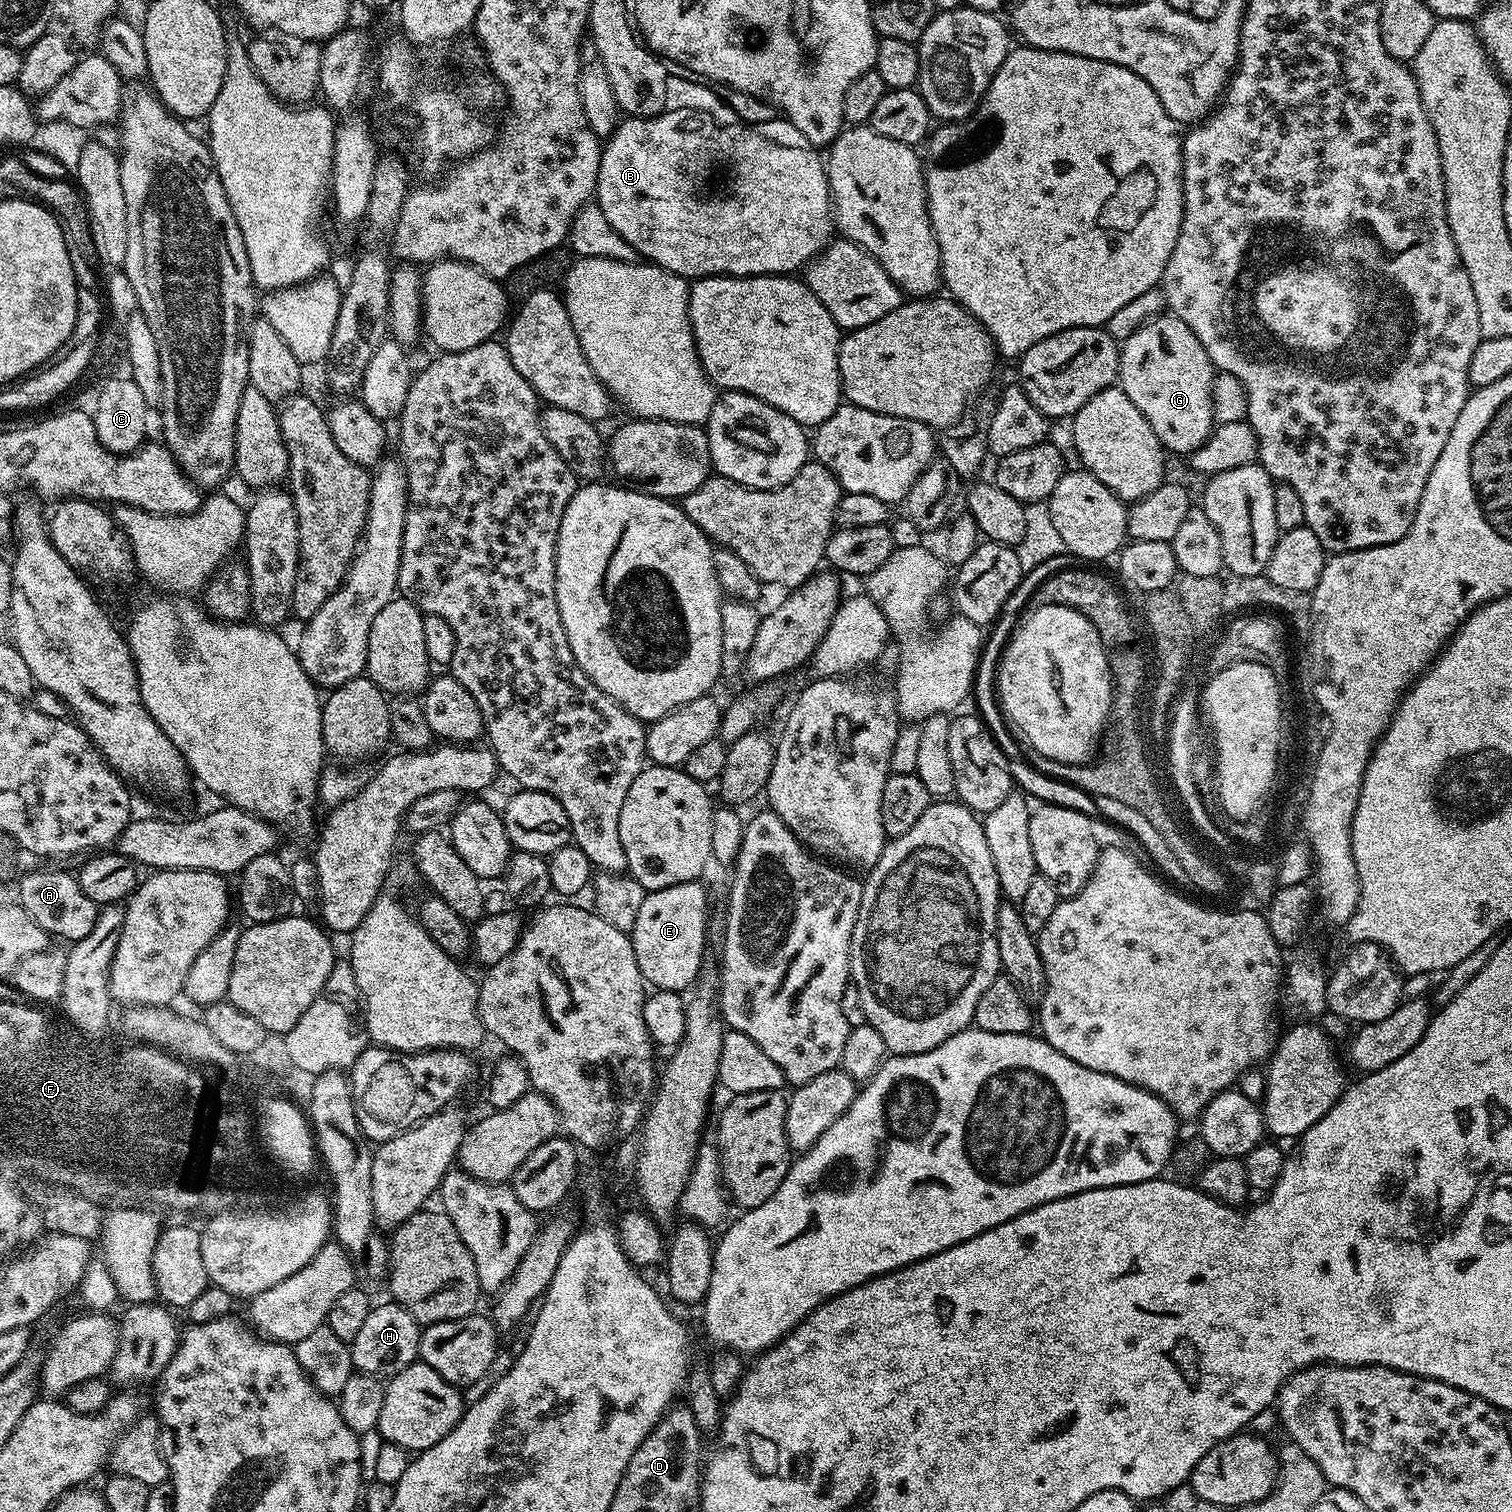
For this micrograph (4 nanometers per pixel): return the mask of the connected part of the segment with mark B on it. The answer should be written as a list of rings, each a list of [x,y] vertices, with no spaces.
[[[676,108],[665,110],[658,116],[645,116],[643,118],[628,118],[617,124],[615,132],[607,137],[606,143],[603,145],[600,153],[600,169],[598,170],[598,182],[596,183],[595,203],[599,204],[602,214],[606,214],[606,222],[610,222],[610,226],[614,226],[614,230],[618,230],[618,234],[622,234],[622,238],[626,238],[626,242],[630,242],[630,246],[634,246],[634,250],[645,261],[658,265],[659,268],[665,268],[667,272],[673,272],[685,278],[699,278],[702,276],[782,276],[785,274],[796,274],[805,266],[811,264],[815,256],[820,255],[834,239],[834,213],[832,210],[832,192],[828,188],[828,169],[822,156],[819,156],[817,149],[812,146],[803,146],[792,144],[775,144],[772,140],[767,140],[764,136],[759,136],[752,128],[743,128],[740,124],[728,124],[723,128],[718,121],[712,116],[707,116],[704,112],[687,112],[684,108]]]

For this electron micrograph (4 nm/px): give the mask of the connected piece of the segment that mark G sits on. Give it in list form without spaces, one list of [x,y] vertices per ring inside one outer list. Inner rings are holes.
[[[1161,314],[1155,320],[1149,320],[1130,338],[1120,344],[1120,374],[1118,386],[1142,410],[1146,422],[1150,422],[1150,430],[1158,434],[1160,443],[1169,453],[1184,452],[1191,454],[1206,442],[1212,433],[1214,421],[1212,419],[1212,377],[1214,369],[1202,342],[1177,316]]]

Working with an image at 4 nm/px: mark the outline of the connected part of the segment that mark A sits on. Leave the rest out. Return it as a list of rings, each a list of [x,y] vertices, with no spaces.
[[[36,868],[33,872],[28,872],[20,880],[20,897],[18,903],[20,907],[42,926],[42,930],[48,932],[49,937],[61,936],[67,942],[84,940],[90,930],[94,930],[94,922],[100,917],[100,908],[90,898],[86,898],[86,893],[82,891],[79,879],[68,872],[63,872],[60,868]]]

